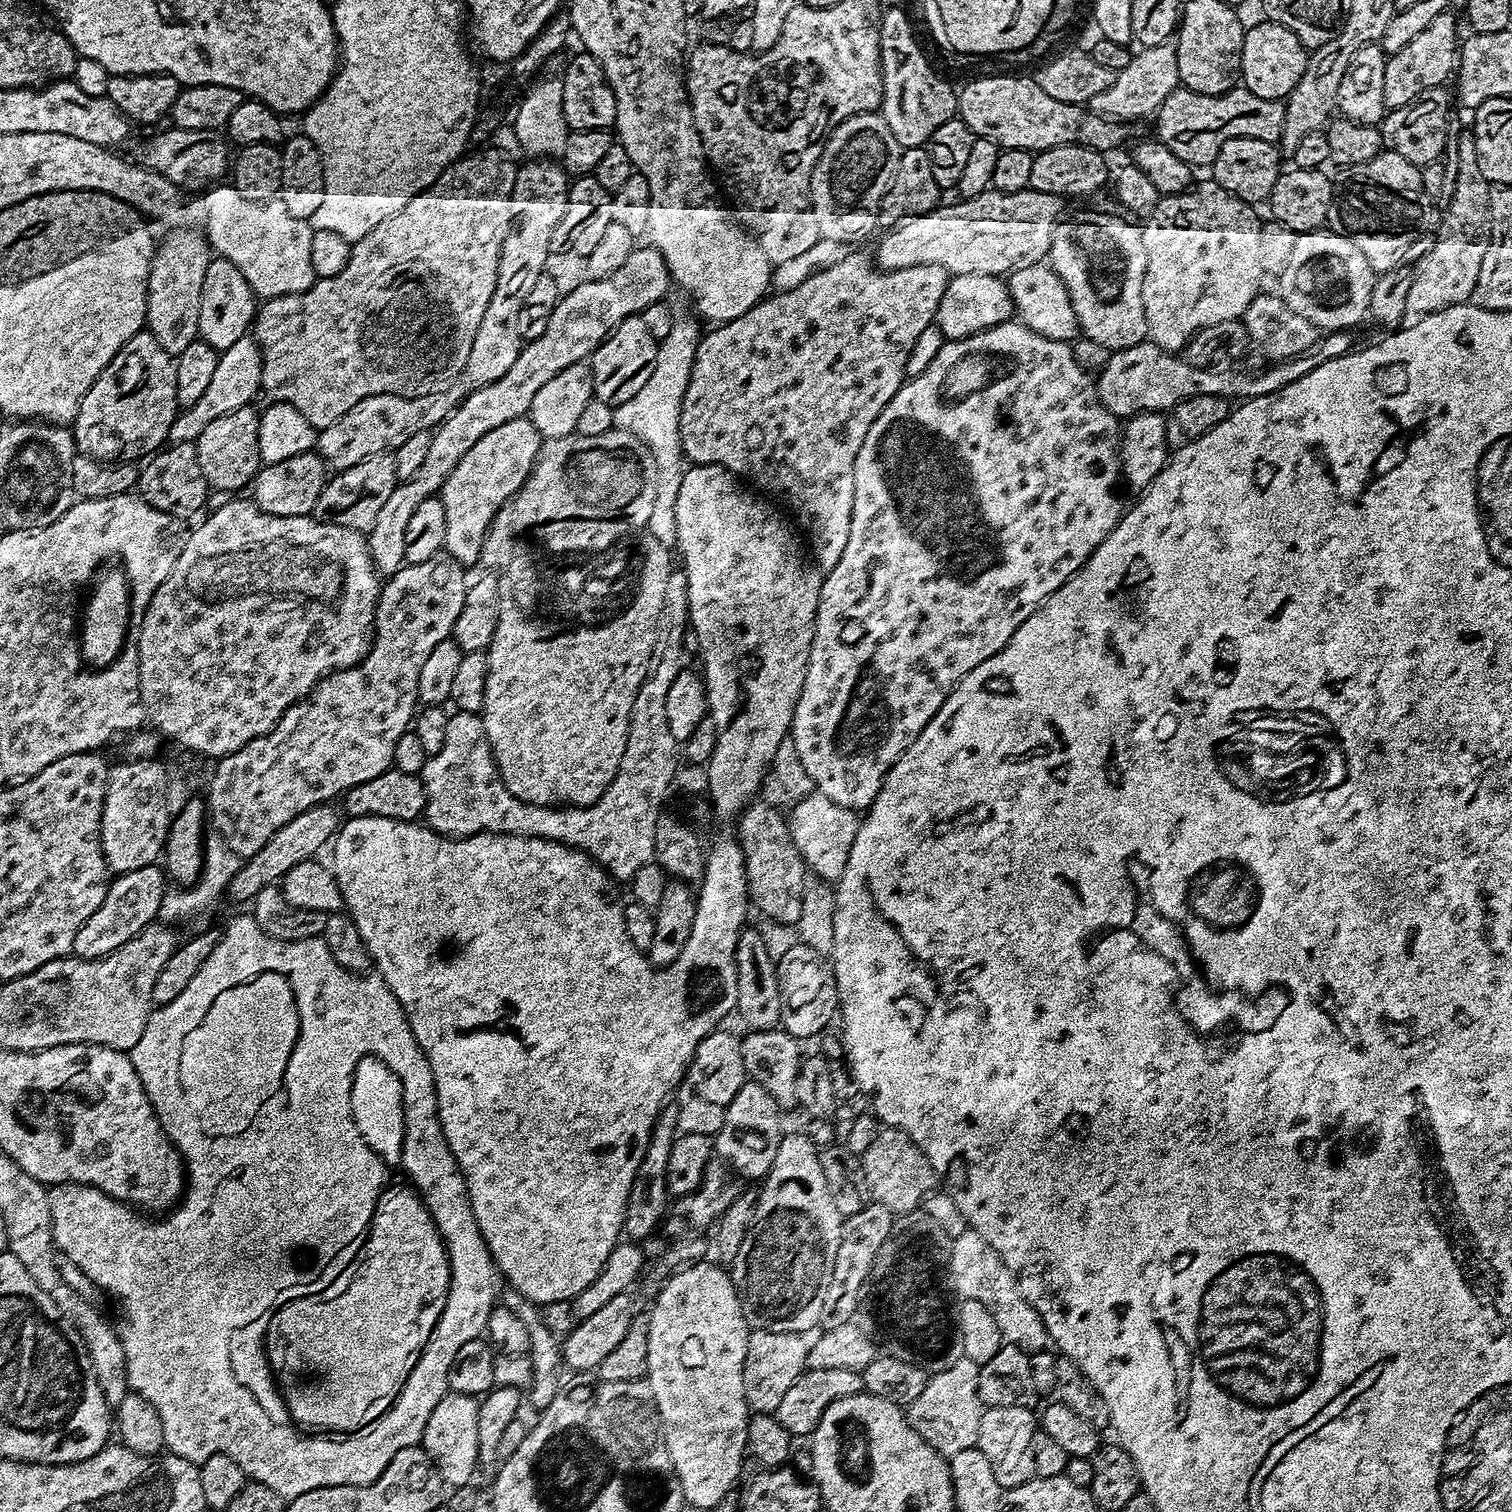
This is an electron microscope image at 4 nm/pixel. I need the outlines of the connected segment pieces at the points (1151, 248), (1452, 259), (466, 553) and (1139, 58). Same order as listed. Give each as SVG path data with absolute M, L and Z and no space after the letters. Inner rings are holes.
M1215 182L1207 183L1202 185L1197 192L1185 190L1174 196L1161 195L1158 206L1154 206L1154 210L1142 224L1146 258L1148 259L1146 262L1146 274L1142 282L1142 302L1144 303L1144 313L1146 314L1146 326L1148 327L1147 339L1151 343L1157 344L1162 350L1173 354L1186 349L1189 340L1204 328L1214 326L1218 322L1240 320L1253 298L1261 295L1262 288L1260 288L1260 283L1266 280L1266 273L1262 270L1262 241L1258 238L1261 221L1259 219L1256 220L1255 214L1252 213L1255 212L1253 205L1244 203L1237 196L1230 195L1229 192L1224 192L1222 186L1218 186Z
M1464 130L1460 136L1460 141L1456 144L1456 169L1454 169L1456 181L1454 182L1453 196L1448 202L1447 208L1443 209L1443 216L1441 218L1440 229L1436 237L1437 240L1433 242L1428 248L1428 253L1417 262L1416 268L1411 269L1412 281L1410 282L1410 290L1406 293L1406 317L1409 321L1415 322L1423 320L1425 316L1446 310L1455 304L1467 304L1472 300L1472 291L1478 282L1478 274L1482 270L1482 258L1486 258L1486 250L1488 249L1488 241L1492 239L1492 215L1490 214L1490 206L1492 205L1492 192L1488 179L1482 174L1482 170L1478 170L1478 154L1476 153L1476 137L1472 135L1471 131Z
M528 418L511 420L490 430L450 470L440 488L438 498L446 510L446 538L443 551L462 566L476 564L480 558L482 542L492 525L494 514L526 482L542 437Z
M1175 43L1140 48L1129 64L1116 73L1114 86L1110 86L1110 90L1093 98L1090 108L1095 115L1106 116L1109 120L1133 122L1132 120L1140 120L1148 115L1151 117L1159 112L1162 102L1170 98L1170 94L1179 84L1178 54Z

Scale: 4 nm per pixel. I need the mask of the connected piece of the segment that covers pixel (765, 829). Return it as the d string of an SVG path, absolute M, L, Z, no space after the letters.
M753 802L744 809L740 822L744 838L744 871L748 874L751 903L755 907L757 904L767 919L796 926L802 918L806 865L794 846L785 813L775 812L768 804Z

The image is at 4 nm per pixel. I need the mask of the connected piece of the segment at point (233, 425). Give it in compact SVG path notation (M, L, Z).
M255 407L239 408L230 410L230 414L222 414L210 422L200 437L194 441L198 450L198 466L202 466L202 474L208 479L209 485L213 489L225 494L236 494L239 488L247 489L256 473L262 467L260 459L260 412Z

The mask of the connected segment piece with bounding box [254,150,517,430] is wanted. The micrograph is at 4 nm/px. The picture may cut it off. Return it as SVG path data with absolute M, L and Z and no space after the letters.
M472 151L460 156L455 163L449 165L429 188L410 198L402 210L378 222L374 230L355 241L352 244L350 262L346 262L346 270L342 270L342 274L334 274L334 278L325 280L317 279L307 292L295 292L289 296L273 296L259 305L254 317L254 339L259 344L264 357L260 387L265 393L268 391L272 395L273 401L294 406L294 410L301 412L312 423L313 428L319 430L338 422L338 418L342 418L346 410L358 406L362 398L370 398L374 394L414 396L423 393L429 386L439 385L436 384L439 380L452 380L463 373L468 364L474 334L478 330L482 314L486 312L490 294L494 292L500 251L514 224L512 191L516 185L517 169L515 163L508 161L498 151Z

